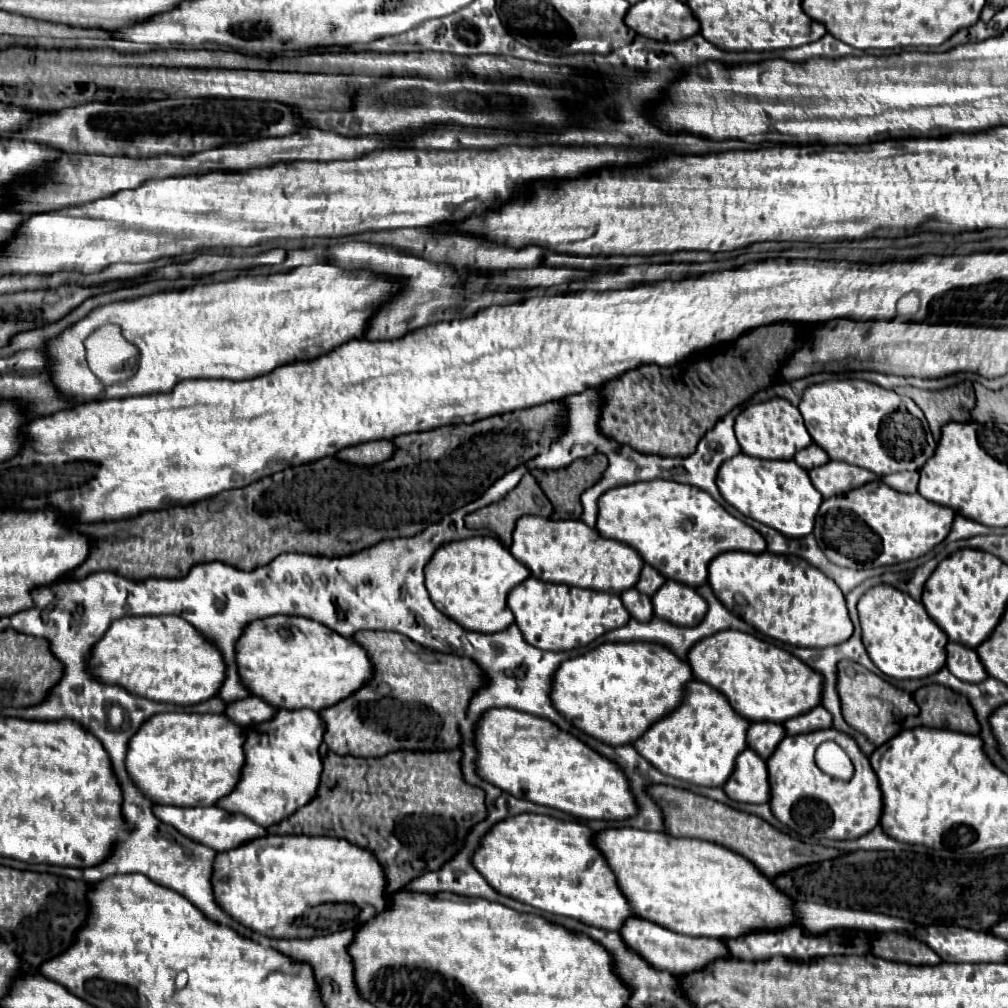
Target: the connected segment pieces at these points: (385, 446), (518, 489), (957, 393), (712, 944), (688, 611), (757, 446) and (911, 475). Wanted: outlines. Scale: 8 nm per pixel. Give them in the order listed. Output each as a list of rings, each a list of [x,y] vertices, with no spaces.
[[[380,439],[346,447],[336,457],[342,457],[342,461],[354,461],[356,465],[376,465],[378,461],[386,461],[390,453],[394,453],[394,445],[390,445],[388,439]]]
[[[526,473],[522,477],[522,481],[498,503],[492,503],[484,509],[478,509],[470,515],[466,515],[466,527],[468,529],[490,529],[492,533],[498,535],[498,539],[504,543],[504,547],[510,547],[512,545],[512,531],[514,531],[514,525],[516,521],[522,517],[522,515],[540,515],[540,517],[550,517],[552,515],[552,503],[548,501],[548,497],[542,493],[542,489],[538,487],[536,479]]]
[[[970,381],[952,385],[940,391],[896,387],[896,393],[908,395],[924,411],[932,433],[938,433],[940,427],[950,421],[970,421],[970,411],[976,405],[974,389]]]
[[[632,917],[630,921],[626,921],[624,929],[620,929],[620,935],[624,941],[630,941],[630,945],[634,945],[634,949],[638,949],[638,953],[642,953],[642,957],[646,957],[648,961],[654,961],[654,965],[658,965],[658,969],[666,969],[674,975],[694,973],[694,969],[700,971],[716,959],[722,959],[722,957],[728,959],[730,957],[730,951],[726,949],[726,945],[720,939],[680,935],[680,933],[664,929],[658,923],[652,923],[648,919]]]
[[[666,581],[652,597],[652,603],[656,617],[684,627],[698,625],[708,611],[706,601],[696,593],[696,589],[678,581]]]
[[[774,397],[764,403],[748,405],[736,417],[734,429],[742,453],[758,459],[792,459],[796,451],[812,445],[812,437],[804,427],[804,419],[798,407],[794,407],[788,399],[780,399],[780,397]]]
[[[916,471],[892,473],[892,475],[882,477],[882,481],[884,481],[886,485],[890,485],[892,489],[896,489],[896,491],[902,491],[902,493],[914,493],[916,487],[918,487],[918,473],[916,473]]]

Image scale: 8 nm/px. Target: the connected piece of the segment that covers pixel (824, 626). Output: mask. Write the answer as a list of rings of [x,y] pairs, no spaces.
[[[728,551],[710,563],[708,583],[736,617],[764,635],[796,647],[840,645],[854,631],[840,587],[820,569],[794,555]]]

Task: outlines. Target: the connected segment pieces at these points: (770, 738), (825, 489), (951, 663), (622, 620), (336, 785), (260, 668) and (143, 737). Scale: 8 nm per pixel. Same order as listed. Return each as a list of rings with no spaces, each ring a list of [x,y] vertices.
[[[768,721],[752,723],[748,729],[750,749],[754,749],[764,759],[768,759],[774,753],[774,749],[784,737],[786,737],[786,729],[784,725],[778,725],[778,723],[768,723]]]
[[[828,461],[826,465],[820,465],[812,471],[808,471],[812,485],[822,493],[824,499],[842,495],[850,489],[856,489],[868,481],[874,481],[874,473],[860,469],[856,465],[844,463],[844,461]]]
[[[948,643],[946,651],[948,651],[946,665],[958,679],[970,681],[970,683],[980,683],[988,677],[986,669],[974,649],[960,645],[960,643]]]
[[[534,577],[526,579],[510,591],[508,607],[512,609],[524,639],[542,651],[570,651],[574,647],[588,645],[600,635],[626,625],[630,619],[630,613],[614,593],[544,583]]]
[[[454,749],[454,751],[394,751],[390,755],[384,755],[384,757],[354,757],[354,755],[346,755],[346,757],[340,757],[336,753],[328,753],[324,757],[324,775],[322,775],[322,783],[320,783],[320,789],[318,789],[318,795],[314,801],[310,801],[308,805],[304,805],[302,809],[298,809],[292,817],[284,819],[282,823],[270,827],[270,833],[278,833],[278,835],[288,835],[288,833],[298,833],[298,835],[328,835],[328,837],[340,837],[340,839],[346,839],[354,845],[360,845],[362,849],[368,849],[372,851],[378,861],[382,861],[384,869],[386,869],[386,877],[388,877],[388,893],[396,893],[400,889],[404,889],[412,879],[424,875],[424,873],[430,873],[434,869],[440,869],[444,863],[448,863],[462,847],[464,847],[464,839],[466,835],[470,833],[470,829],[484,821],[488,817],[488,809],[486,809],[486,793],[480,789],[480,787],[474,787],[470,783],[464,781],[462,777],[462,769],[460,769],[460,759],[462,759],[462,751],[460,749]]]
[[[274,615],[266,619],[252,621],[246,627],[246,633],[238,641],[236,649],[238,671],[244,685],[254,693],[266,699],[270,705],[278,709],[312,709],[322,711],[340,703],[342,699],[350,697],[364,687],[374,677],[374,667],[368,653],[350,637],[342,637],[336,631],[328,629],[326,625],[306,619],[306,617],[288,617],[288,615]]]
[[[160,713],[150,717],[130,739],[126,769],[132,781],[154,803],[176,807],[216,805],[240,781],[246,733],[226,715],[212,713]]]

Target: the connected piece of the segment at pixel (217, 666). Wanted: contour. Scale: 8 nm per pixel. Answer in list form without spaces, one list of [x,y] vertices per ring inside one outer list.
[[[178,615],[116,619],[94,647],[90,671],[96,679],[118,683],[134,695],[174,705],[196,705],[218,695],[226,679],[222,651]]]

